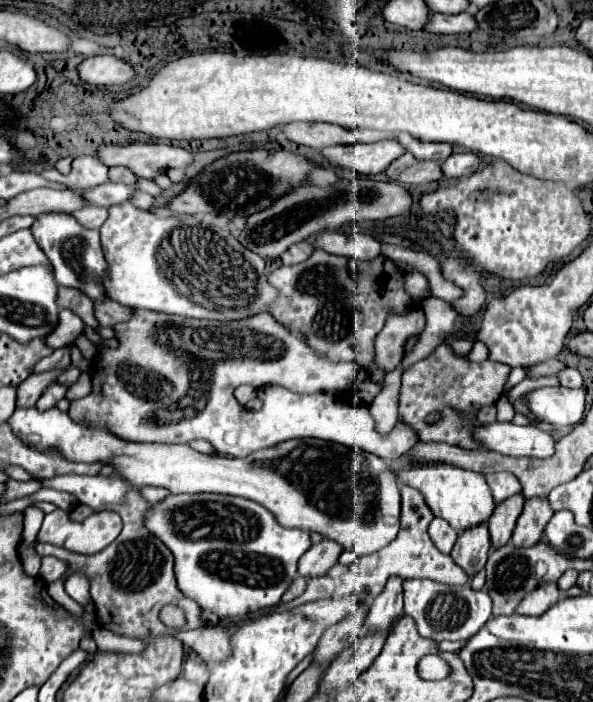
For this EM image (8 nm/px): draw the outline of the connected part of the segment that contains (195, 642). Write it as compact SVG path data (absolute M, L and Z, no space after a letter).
M227 623L215 625L215 627L201 627L193 631L177 631L175 637L183 641L187 647L191 647L205 663L207 661L219 661L229 655L229 633Z

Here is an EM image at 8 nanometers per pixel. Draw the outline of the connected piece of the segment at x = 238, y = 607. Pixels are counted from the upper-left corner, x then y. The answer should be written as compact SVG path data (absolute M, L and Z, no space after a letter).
M169 495L165 501L151 507L145 523L147 529L173 551L175 577L181 591L195 599L203 609L213 611L217 617L243 617L279 605L281 595L297 577L299 557L311 547L311 537L307 531L281 527L273 513L263 505L231 495Z

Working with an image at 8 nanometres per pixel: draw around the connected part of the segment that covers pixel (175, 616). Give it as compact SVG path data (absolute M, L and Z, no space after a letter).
M169 605L165 607L165 611L161 611L161 621L165 621L165 625L173 629L179 629L181 625L185 625L185 615L179 607Z

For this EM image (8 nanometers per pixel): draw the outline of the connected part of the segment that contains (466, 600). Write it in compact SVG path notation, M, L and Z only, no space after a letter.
M405 579L405 615L411 615L421 635L435 641L461 641L471 639L491 619L491 597L485 589L475 591L469 585L441 585L431 579Z

